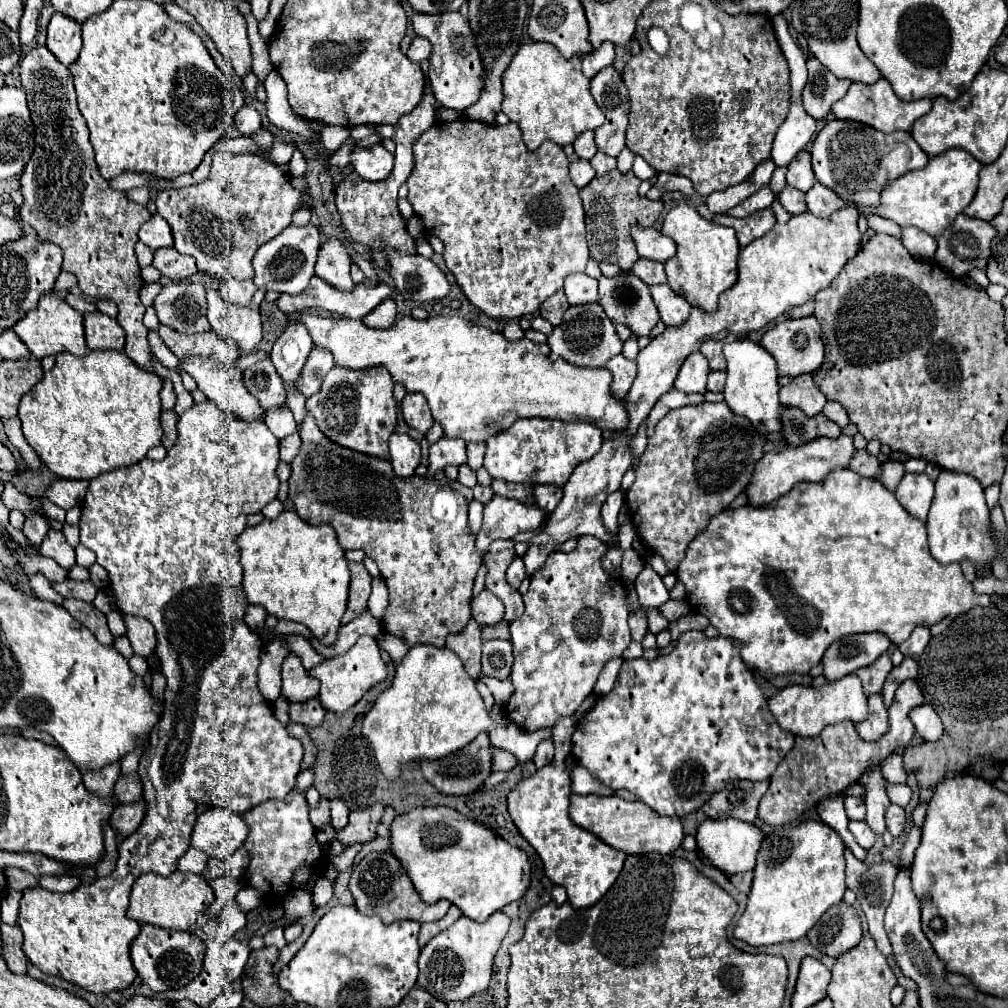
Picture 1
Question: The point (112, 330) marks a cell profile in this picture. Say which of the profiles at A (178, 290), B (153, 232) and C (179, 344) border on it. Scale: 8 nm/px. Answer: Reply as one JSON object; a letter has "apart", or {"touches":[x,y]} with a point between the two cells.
{"A":"apart","B":"apart","C":"apart"}

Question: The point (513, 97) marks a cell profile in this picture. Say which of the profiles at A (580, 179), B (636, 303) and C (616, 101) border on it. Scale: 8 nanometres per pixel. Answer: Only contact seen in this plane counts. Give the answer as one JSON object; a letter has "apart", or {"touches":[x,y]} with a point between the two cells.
{"A":"apart","B":"apart","C":{"touches":[597,105]}}

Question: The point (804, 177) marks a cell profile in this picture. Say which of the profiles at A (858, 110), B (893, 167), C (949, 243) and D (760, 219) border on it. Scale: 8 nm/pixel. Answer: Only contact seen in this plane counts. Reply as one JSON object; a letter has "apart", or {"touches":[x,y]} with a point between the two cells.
{"A":"apart","B":{"touches":[812,167]},"C":"apart","D":"apart"}

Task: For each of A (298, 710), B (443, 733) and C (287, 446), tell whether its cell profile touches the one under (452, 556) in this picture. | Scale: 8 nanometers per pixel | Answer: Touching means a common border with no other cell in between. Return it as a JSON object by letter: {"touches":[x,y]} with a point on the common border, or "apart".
{"A":"apart","B":{"touches":[428,644]},"C":{"touches":[300,445]}}

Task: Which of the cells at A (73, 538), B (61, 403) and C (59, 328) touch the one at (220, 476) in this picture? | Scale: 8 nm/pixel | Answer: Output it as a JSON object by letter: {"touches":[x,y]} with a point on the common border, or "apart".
{"A":{"touches":[79,533]},"B":{"touches":[117,468]},"C":"apart"}

